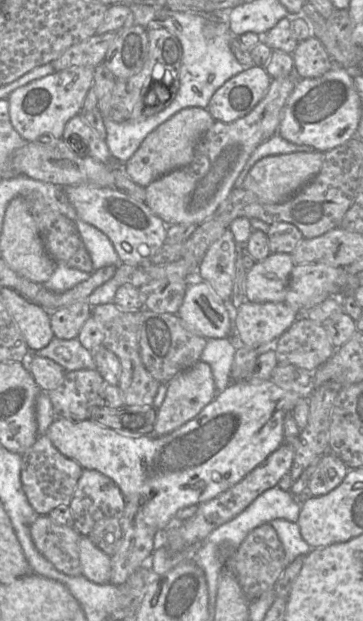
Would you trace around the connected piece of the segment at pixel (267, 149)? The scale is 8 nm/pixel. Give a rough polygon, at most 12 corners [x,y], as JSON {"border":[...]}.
{"border":[[280,135],[262,143],[250,156],[235,188],[243,188],[253,166],[267,156],[293,152],[314,153],[309,145],[297,145]]}

